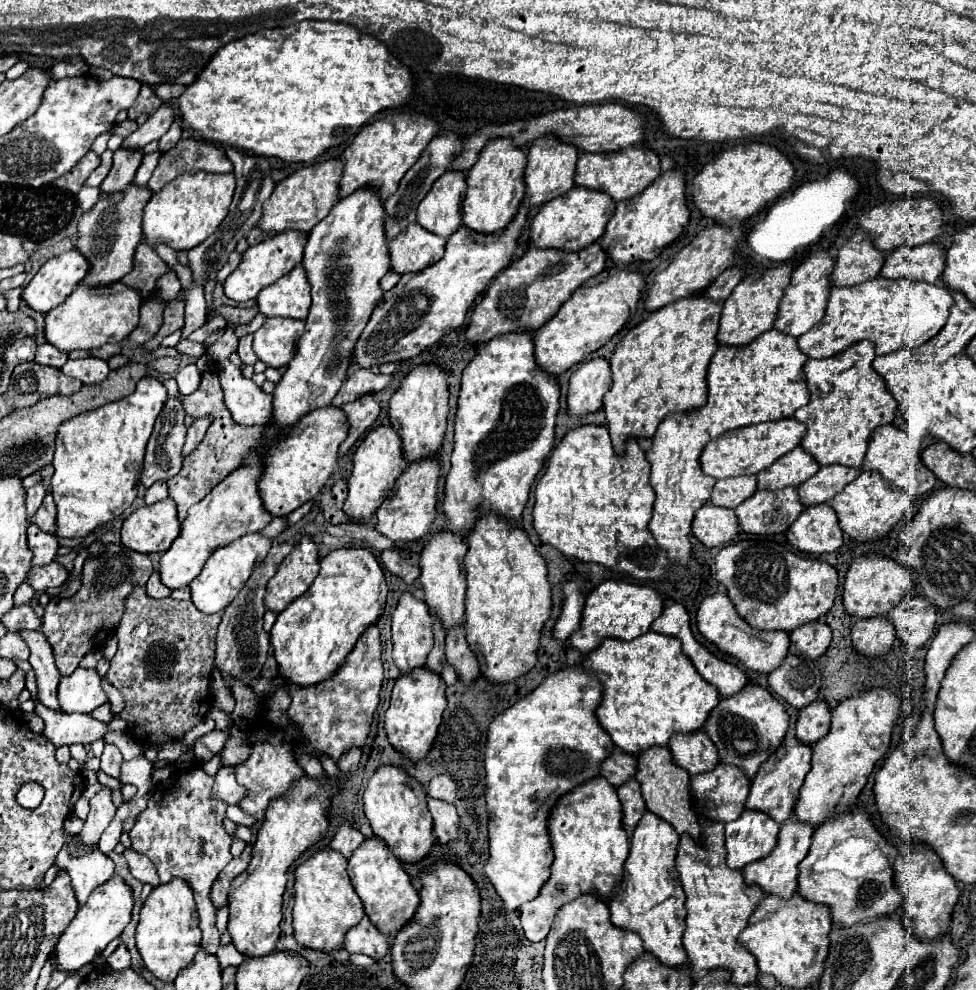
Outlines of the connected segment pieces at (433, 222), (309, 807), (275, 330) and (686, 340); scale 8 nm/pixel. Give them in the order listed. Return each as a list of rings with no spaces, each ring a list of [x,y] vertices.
[[[444,172],[420,202],[418,224],[442,238],[454,234],[462,226],[462,194],[466,194],[464,172]]]
[[[304,778],[292,786],[288,796],[274,800],[268,806],[266,820],[258,830],[258,838],[252,846],[252,862],[238,878],[232,880],[228,894],[230,922],[228,932],[232,936],[238,952],[246,956],[266,956],[276,948],[280,936],[282,920],[282,894],[286,890],[286,870],[290,864],[312,844],[326,836],[328,820],[326,812],[330,806],[330,796],[336,792],[330,784],[320,786],[312,778]]]
[[[266,318],[262,328],[254,332],[254,352],[268,366],[282,368],[294,358],[302,332],[304,320]]]
[[[704,294],[680,298],[668,306],[662,306],[640,322],[636,328],[628,330],[628,334],[616,346],[610,366],[614,384],[610,392],[604,396],[604,412],[608,420],[608,430],[612,436],[612,444],[616,452],[624,450],[624,442],[628,438],[652,438],[656,434],[658,424],[670,412],[694,410],[706,400],[706,372],[708,364],[718,348],[718,320],[722,312],[724,300],[712,300]]]

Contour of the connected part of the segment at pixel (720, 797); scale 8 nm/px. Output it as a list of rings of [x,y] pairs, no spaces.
[[[718,762],[710,772],[702,772],[690,778],[690,788],[692,796],[696,798],[698,812],[704,814],[708,820],[722,820],[722,822],[730,822],[736,820],[736,816],[740,816],[750,792],[750,784],[752,782],[744,770],[724,762]]]

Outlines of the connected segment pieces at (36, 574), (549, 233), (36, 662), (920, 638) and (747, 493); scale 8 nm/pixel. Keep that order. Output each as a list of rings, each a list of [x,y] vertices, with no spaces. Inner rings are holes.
[[[54,560],[46,566],[34,566],[26,580],[36,592],[44,592],[48,588],[62,586],[68,580],[68,570],[60,562]]]
[[[574,186],[564,196],[550,200],[540,206],[540,212],[530,224],[530,238],[538,248],[560,248],[560,250],[580,250],[602,238],[608,220],[616,210],[616,202],[606,192],[596,192],[590,188]]]
[[[22,630],[18,634],[30,648],[28,662],[32,664],[32,668],[36,672],[36,686],[38,686],[40,702],[48,708],[60,710],[60,706],[56,704],[56,688],[58,688],[60,672],[54,664],[54,654],[52,654],[50,642],[46,640],[46,636],[40,630]]]
[[[912,596],[904,598],[898,606],[894,606],[886,614],[886,618],[894,624],[898,638],[908,648],[916,650],[934,634],[938,612],[922,596]]]
[[[740,476],[740,478],[728,478],[728,480],[718,480],[710,502],[714,506],[724,506],[724,508],[736,508],[742,504],[746,498],[750,498],[756,492],[756,476]]]

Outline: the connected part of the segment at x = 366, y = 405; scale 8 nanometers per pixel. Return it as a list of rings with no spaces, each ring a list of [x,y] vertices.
[[[368,394],[368,396],[362,396],[362,398],[350,402],[350,404],[344,404],[342,410],[348,414],[348,422],[350,422],[348,438],[340,444],[340,454],[346,454],[354,446],[354,442],[364,434],[364,430],[368,430],[374,424],[374,420],[380,414],[380,406]]]

